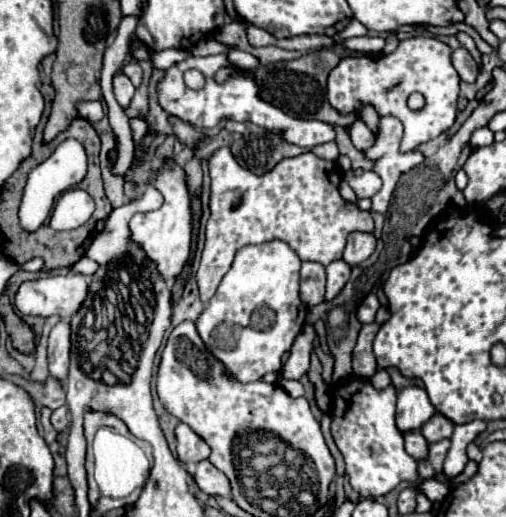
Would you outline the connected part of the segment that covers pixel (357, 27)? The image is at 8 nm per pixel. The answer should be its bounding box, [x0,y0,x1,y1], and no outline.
[334,19,368,41]

